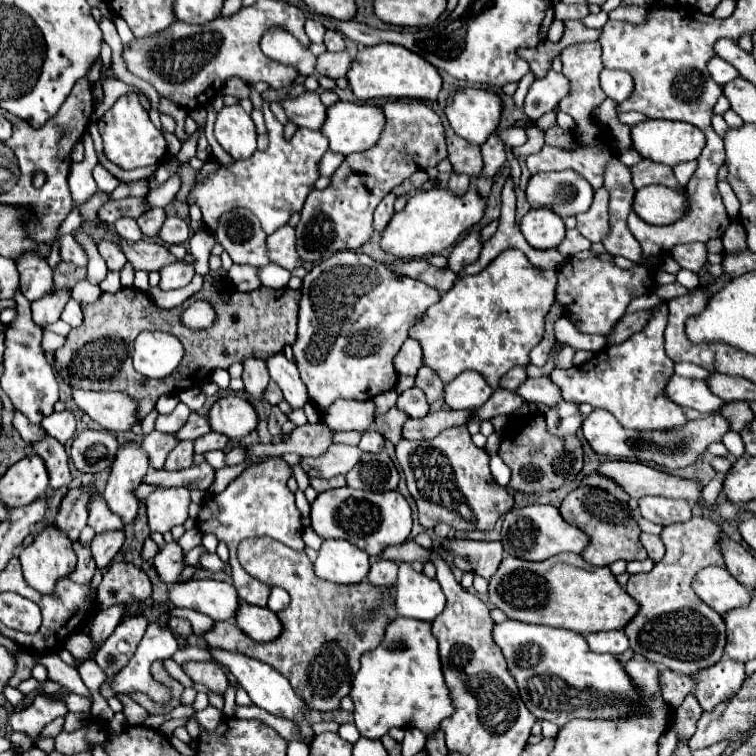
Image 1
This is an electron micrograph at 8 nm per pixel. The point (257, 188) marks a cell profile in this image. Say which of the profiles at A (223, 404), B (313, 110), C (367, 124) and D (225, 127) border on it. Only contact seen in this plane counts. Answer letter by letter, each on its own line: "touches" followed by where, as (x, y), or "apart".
A: apart
B: touches (309, 128)
C: touches (326, 137)
D: touches (245, 158)

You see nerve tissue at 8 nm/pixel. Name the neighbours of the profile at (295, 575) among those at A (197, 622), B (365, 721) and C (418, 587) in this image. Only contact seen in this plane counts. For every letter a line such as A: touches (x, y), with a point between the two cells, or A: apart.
A: touches (210, 630)
B: touches (367, 651)
C: touches (393, 605)

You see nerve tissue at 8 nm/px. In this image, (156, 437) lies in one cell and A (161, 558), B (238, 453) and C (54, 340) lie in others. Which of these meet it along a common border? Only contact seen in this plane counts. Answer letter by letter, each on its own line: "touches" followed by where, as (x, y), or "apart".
A: apart
B: apart
C: apart

